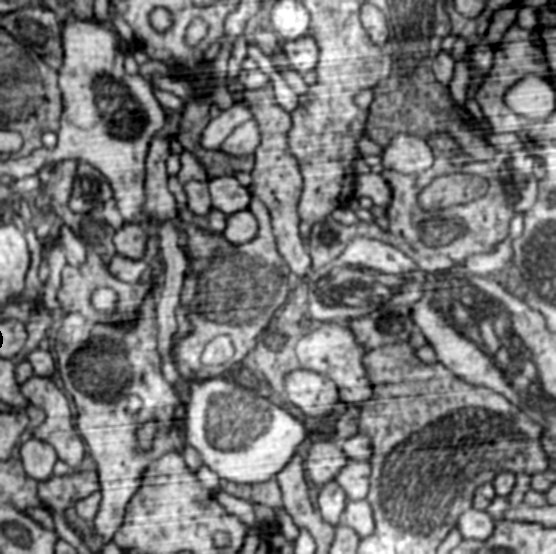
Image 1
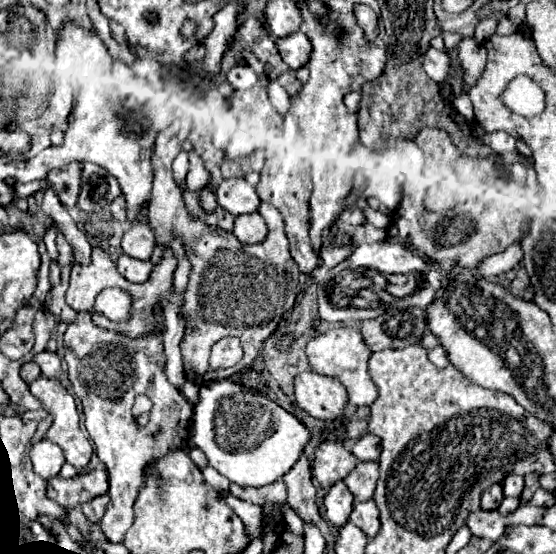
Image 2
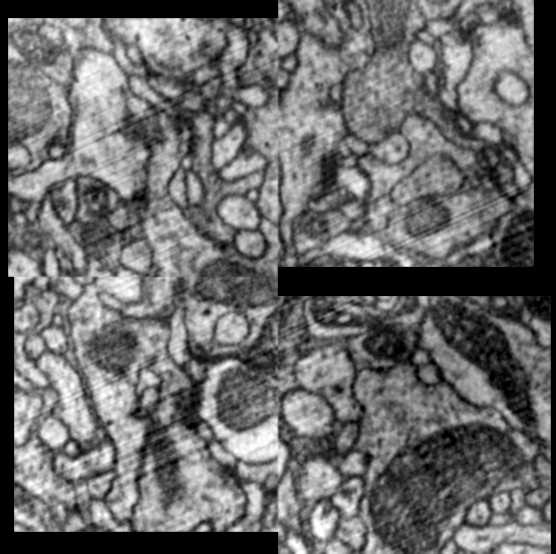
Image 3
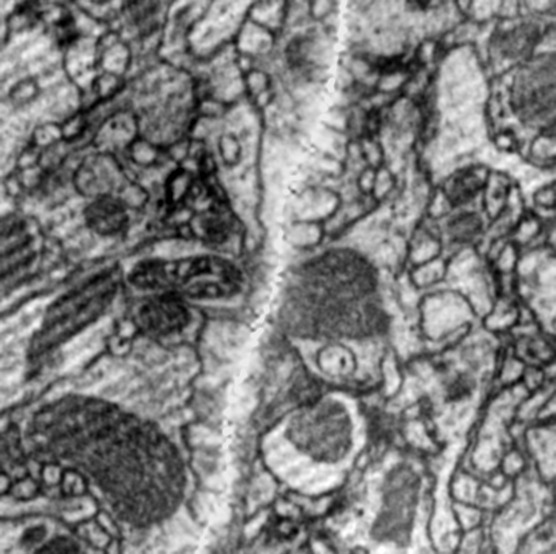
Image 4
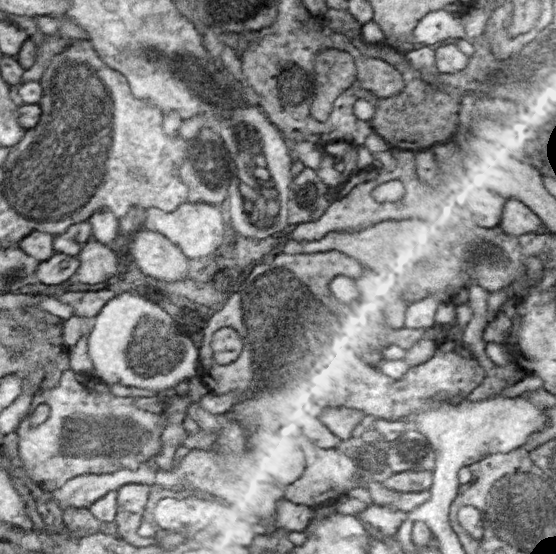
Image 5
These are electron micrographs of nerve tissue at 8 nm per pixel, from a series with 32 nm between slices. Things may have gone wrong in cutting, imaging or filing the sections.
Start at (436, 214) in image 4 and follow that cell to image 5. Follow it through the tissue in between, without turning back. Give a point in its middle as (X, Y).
(390, 430)

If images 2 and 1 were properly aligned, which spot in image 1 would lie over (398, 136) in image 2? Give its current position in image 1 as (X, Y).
(407, 136)

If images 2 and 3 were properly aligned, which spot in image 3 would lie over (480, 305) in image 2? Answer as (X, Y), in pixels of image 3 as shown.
(466, 322)

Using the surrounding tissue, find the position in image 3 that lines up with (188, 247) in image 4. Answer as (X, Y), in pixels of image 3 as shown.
(348, 246)

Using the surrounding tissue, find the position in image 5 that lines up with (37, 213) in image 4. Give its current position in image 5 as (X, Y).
(281, 18)

